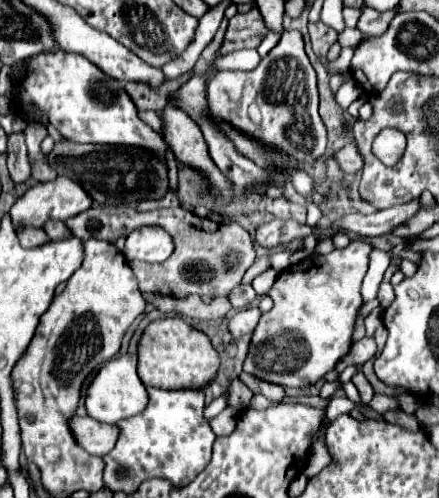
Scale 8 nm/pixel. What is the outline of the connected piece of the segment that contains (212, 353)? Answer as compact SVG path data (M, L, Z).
M172 316L156 320L146 328L138 346L138 354L140 380L146 386L156 386L162 390L204 390L220 366L220 356L210 338L204 332L188 326L182 318Z

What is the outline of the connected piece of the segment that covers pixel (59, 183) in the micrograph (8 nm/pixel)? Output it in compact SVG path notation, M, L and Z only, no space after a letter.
M56 176L50 182L38 182L36 186L32 186L24 196L20 196L14 206L10 208L10 216L14 224L30 224L30 226L40 226L46 220L68 220L84 210L88 210L92 206L92 196L78 186L76 182L72 182L70 178L64 176Z

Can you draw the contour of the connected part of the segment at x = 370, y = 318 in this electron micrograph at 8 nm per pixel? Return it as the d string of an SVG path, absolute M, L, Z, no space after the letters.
M381 307L375 308L365 318L366 334L365 337L372 337L379 326L382 325L382 312Z

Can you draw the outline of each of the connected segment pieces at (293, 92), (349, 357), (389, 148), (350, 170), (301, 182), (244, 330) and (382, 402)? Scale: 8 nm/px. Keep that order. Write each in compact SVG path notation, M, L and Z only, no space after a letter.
M290 30L282 34L282 40L268 52L266 58L250 72L218 72L208 82L208 104L216 118L230 124L234 130L250 136L266 148L280 150L292 158L300 166L312 166L318 158L324 156L326 150L326 126L318 114L318 88L316 88L316 72L304 52L302 34L298 30Z
M364 338L360 342L356 342L352 346L352 350L346 354L346 358L342 358L338 364L336 364L336 372L340 374L346 366L352 366L352 364L364 364L368 362L370 358L374 358L376 354L376 342L372 338Z
M384 128L378 138L372 144L372 154L386 166L394 166L400 160L400 154L404 154L406 138L394 128Z
M348 142L344 148L340 148L336 152L334 160L340 164L344 174L356 174L362 168L362 154L360 154L356 142Z
M298 170L296 174L290 176L294 188L300 192L300 194L308 194L312 190L312 178L306 174L306 170Z
M250 306L246 310L240 310L228 320L228 332L234 340L242 338L244 334L250 334L260 320L260 310L256 306Z
M377 393L370 401L369 406L379 414L384 414L390 409L399 409L399 405L393 397Z

